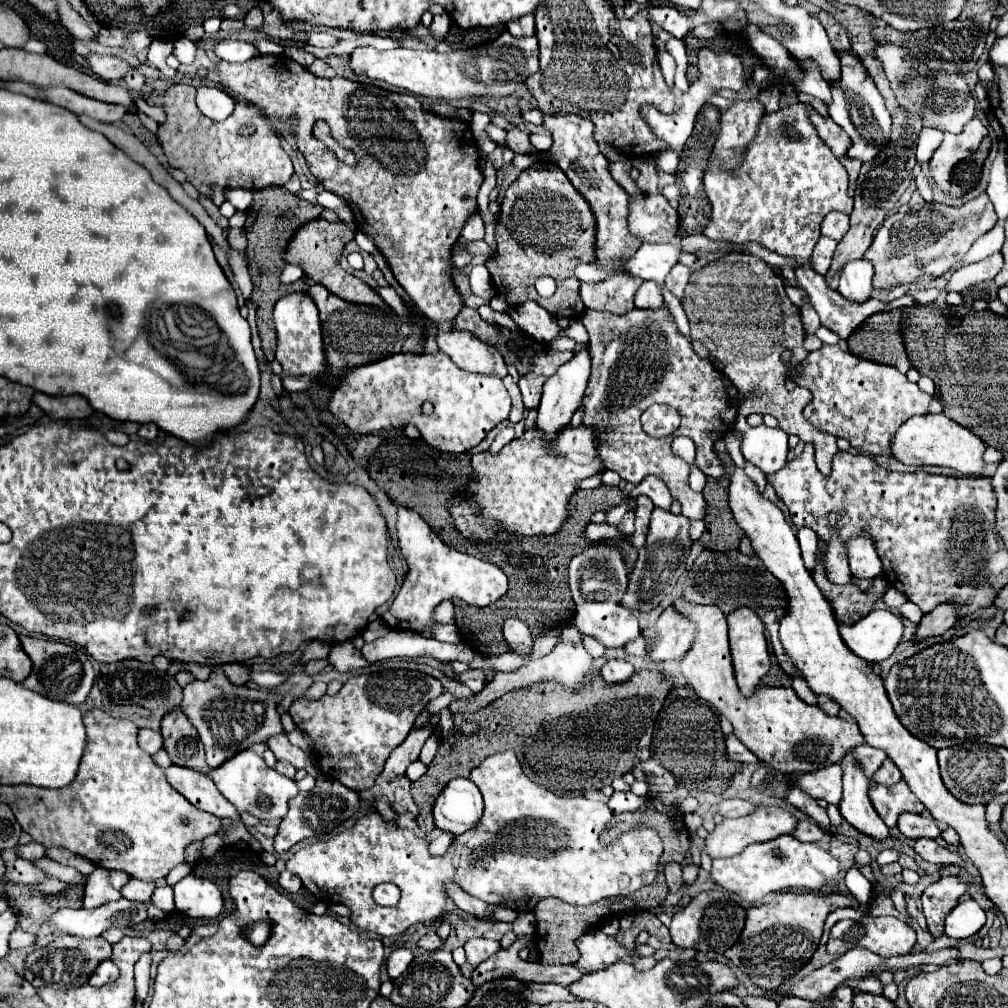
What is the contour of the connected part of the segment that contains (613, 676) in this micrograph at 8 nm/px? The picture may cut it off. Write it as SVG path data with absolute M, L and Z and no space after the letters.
M609 658L605 662L605 666L601 668L601 676L605 678L605 682L623 682L629 680L633 676L633 666L625 660L625 658Z

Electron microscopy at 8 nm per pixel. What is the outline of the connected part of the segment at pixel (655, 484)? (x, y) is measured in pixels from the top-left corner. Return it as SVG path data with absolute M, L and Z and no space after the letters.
M647 476L641 484L635 486L633 496L637 497L641 496L641 494L647 496L647 498L651 498L657 508L663 508L663 510L669 510L669 508L671 508L673 498L671 498L671 494L669 494L665 482L659 480L657 476Z

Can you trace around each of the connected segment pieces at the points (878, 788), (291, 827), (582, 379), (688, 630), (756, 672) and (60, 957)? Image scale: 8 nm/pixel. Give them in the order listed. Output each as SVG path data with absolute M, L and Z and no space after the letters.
M901 780L893 786L883 784L869 784L869 800L873 802L873 808L883 818L883 822L889 828L897 826L897 818L901 812L915 812L921 814L925 806L917 800L917 796L909 790L907 782Z
M319 776L317 784L315 784L315 788L311 792L299 792L295 798L289 800L289 812L279 824L279 832L273 838L273 848L279 854L283 854L303 838L329 834L331 830L341 826L345 820L355 816L357 810L359 810L359 794L355 790L349 790L347 786L339 784L333 778Z
M583 348L583 350L575 352L575 356L569 362L565 362L543 384L543 398L537 408L537 428L545 434L547 442L553 442L557 438L557 434L567 428L567 424L571 422L571 416L581 408L581 400L583 400L583 394L585 394L585 388L589 382L589 374L591 374L591 356L589 356L589 350Z
M669 604L661 612L653 632L643 632L645 638L653 640L647 654L655 662L679 658L689 650L689 646L693 646L695 632L697 630L693 630L693 622L683 618L683 614L677 614L673 604Z
M739 608L727 616L729 620L729 644L731 644L731 658L733 658L733 670L735 670L735 680L743 696L751 696L761 678L769 672L771 668L771 656L767 650L767 640L765 640L765 628L759 616L749 610L749 608Z
M57 936L45 948L37 948L27 954L23 976L35 988L53 986L57 990L69 990L85 984L89 976L95 972L101 960L111 956L111 944L103 938L71 938L71 936Z

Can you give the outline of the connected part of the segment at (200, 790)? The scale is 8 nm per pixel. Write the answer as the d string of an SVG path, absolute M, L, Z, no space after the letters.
M169 766L165 770L165 778L199 810L215 814L217 818L231 818L239 822L239 812L233 810L233 806L221 796L209 774L181 766Z

